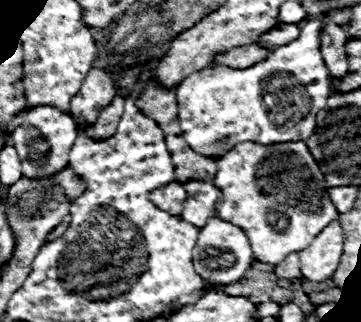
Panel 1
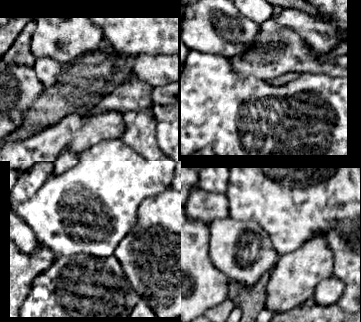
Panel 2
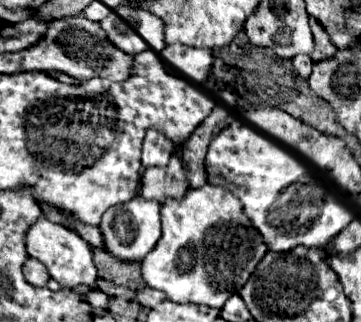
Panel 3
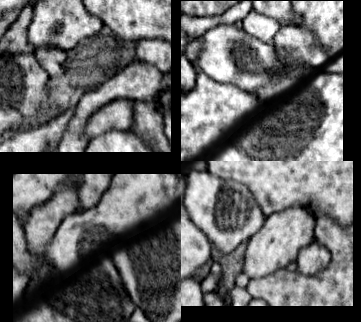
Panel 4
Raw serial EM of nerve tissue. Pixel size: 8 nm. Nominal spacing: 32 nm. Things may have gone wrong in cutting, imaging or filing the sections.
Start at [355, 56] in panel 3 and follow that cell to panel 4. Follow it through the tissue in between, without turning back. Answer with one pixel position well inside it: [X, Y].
[6, 92]

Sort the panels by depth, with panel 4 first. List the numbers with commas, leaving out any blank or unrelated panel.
4, 2, 1, 3

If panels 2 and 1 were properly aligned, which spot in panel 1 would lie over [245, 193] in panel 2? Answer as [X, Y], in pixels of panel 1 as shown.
[171, 233]

